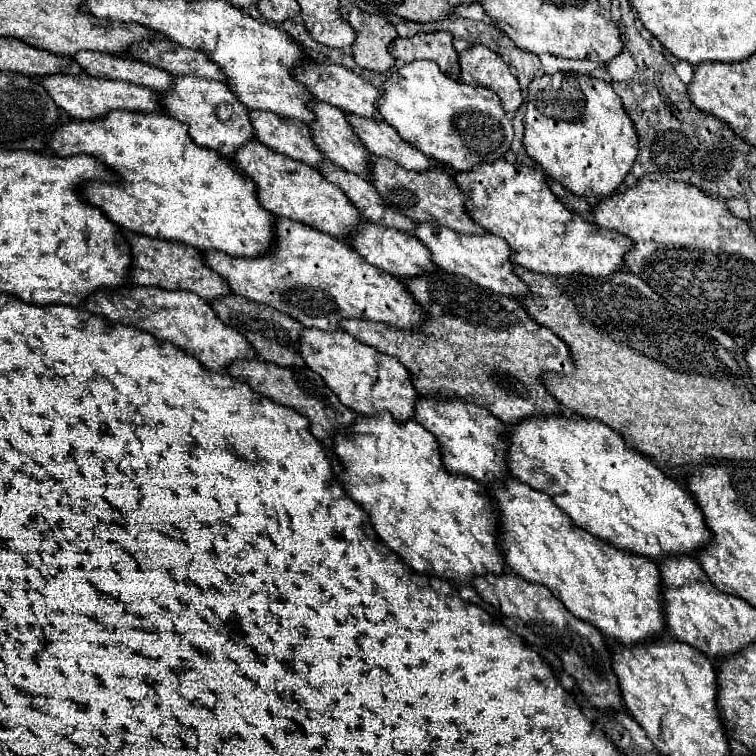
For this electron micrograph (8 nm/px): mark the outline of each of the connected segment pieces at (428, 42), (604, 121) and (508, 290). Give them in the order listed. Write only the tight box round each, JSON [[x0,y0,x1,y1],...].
[[391,32,459,80],[523,72,637,198],[413,222,529,298]]

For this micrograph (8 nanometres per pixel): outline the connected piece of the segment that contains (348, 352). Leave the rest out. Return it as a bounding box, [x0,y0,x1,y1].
[299,328,419,422]

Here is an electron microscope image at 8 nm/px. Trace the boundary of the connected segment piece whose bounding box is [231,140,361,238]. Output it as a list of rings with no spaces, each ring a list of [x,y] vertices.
[[[257,140],[245,142],[245,146],[241,146],[241,150],[237,150],[237,154],[233,154],[231,160],[243,170],[245,176],[249,176],[255,182],[257,200],[265,210],[269,210],[275,216],[285,216],[303,222],[315,230],[337,238],[347,236],[347,232],[361,222],[361,214],[353,208],[349,198],[345,198],[345,194],[341,194],[337,186],[325,182],[325,178],[321,178],[321,174],[317,174],[315,168],[285,158],[283,154],[261,146],[261,142]]]

